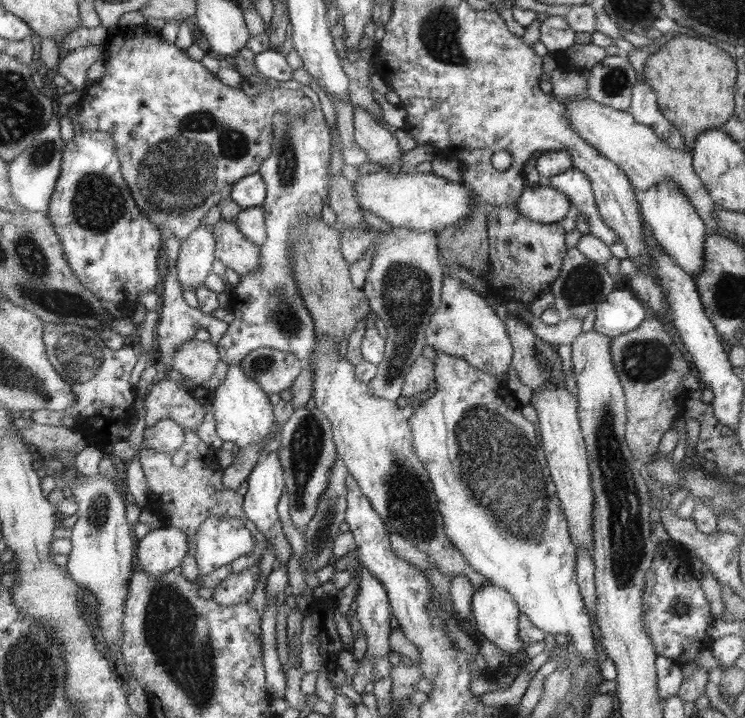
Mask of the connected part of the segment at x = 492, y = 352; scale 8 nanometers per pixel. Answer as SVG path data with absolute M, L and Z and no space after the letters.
M444 276L441 288L441 305L430 317L425 331L425 342L435 351L466 359L470 366L496 376L504 374L512 362L512 340L506 334L504 322L476 292L460 285L461 280Z

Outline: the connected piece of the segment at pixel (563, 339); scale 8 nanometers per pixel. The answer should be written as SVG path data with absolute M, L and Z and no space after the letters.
M571 316L566 320L561 320L556 326L548 326L540 319L532 318L534 322L526 320L530 324L530 330L538 336L543 343L550 346L572 345L572 342L583 332L582 326L584 317Z

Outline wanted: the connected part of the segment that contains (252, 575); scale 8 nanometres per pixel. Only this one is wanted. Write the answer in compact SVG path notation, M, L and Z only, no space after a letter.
M243 567L242 572L233 574L214 586L211 600L220 606L234 606L242 602L249 602L254 588L260 580L260 567Z

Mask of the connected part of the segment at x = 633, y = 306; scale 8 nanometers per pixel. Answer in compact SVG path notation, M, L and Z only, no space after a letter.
M616 288L595 308L594 331L611 337L636 330L649 315L648 308L632 291Z

